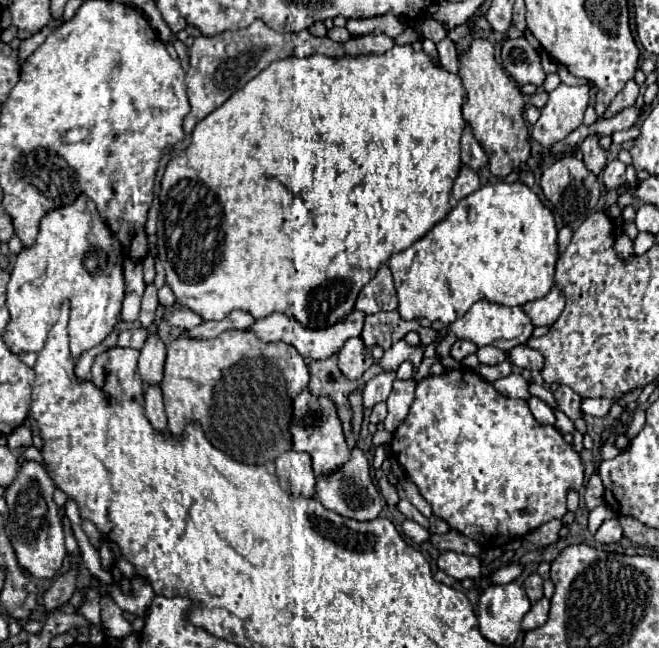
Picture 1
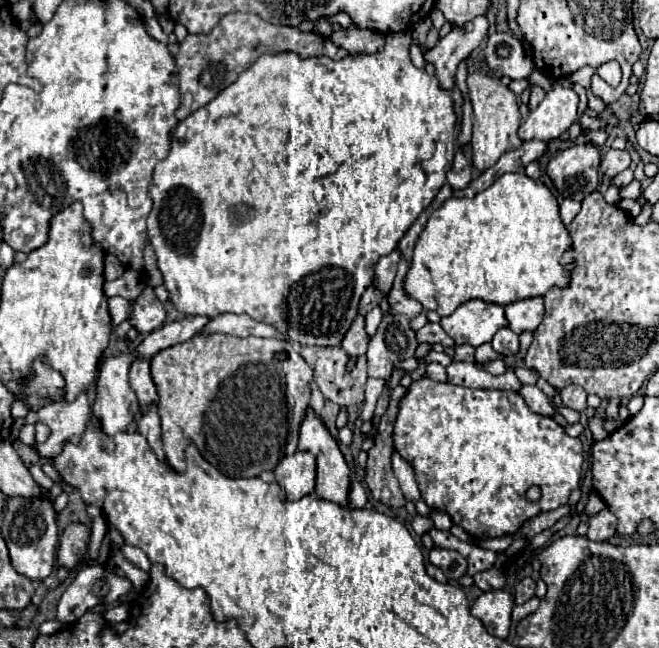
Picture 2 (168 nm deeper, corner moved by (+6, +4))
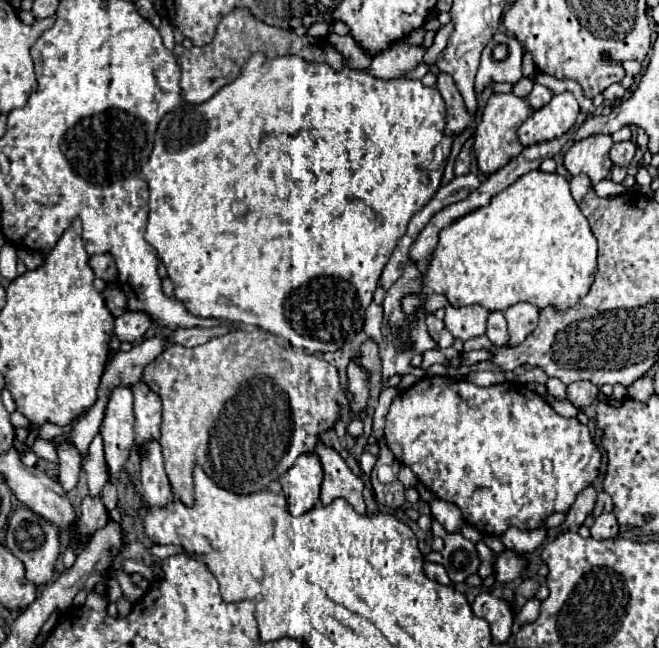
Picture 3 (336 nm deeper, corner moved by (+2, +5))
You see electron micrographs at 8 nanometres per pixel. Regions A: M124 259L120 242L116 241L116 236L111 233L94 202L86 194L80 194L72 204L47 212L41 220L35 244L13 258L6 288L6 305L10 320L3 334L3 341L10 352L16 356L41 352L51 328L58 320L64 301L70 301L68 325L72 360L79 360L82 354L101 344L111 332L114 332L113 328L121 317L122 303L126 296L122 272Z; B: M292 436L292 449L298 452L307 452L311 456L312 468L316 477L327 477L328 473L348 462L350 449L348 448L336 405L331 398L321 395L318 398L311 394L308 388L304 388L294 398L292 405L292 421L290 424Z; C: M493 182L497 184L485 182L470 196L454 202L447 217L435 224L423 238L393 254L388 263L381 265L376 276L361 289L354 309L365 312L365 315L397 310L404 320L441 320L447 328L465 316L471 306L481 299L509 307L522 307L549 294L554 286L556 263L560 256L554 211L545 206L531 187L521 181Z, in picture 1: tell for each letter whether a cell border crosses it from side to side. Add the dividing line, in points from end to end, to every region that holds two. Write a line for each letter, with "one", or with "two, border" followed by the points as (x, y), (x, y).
A: one
B: one
C: two, border (388, 263), (395, 286), (397, 309)

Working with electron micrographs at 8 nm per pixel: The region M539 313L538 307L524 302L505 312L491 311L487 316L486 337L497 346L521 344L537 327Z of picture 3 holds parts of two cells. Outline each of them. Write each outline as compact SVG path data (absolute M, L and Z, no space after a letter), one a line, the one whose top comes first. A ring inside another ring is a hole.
M517 303L504 312L509 334L508 344L516 346L523 343L527 335L534 331L539 320L540 309L531 303Z
M491 311L487 316L486 337L493 342L494 345L503 346L509 342L509 334L507 331L507 323L504 312Z

